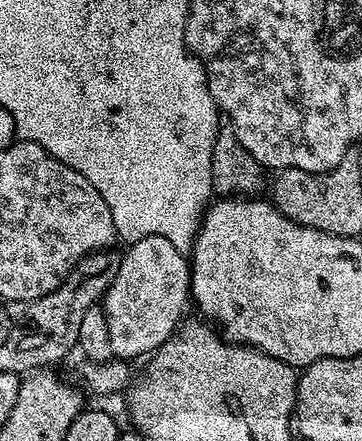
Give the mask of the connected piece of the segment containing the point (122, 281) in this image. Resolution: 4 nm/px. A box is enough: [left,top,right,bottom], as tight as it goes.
[101,237,191,361]

